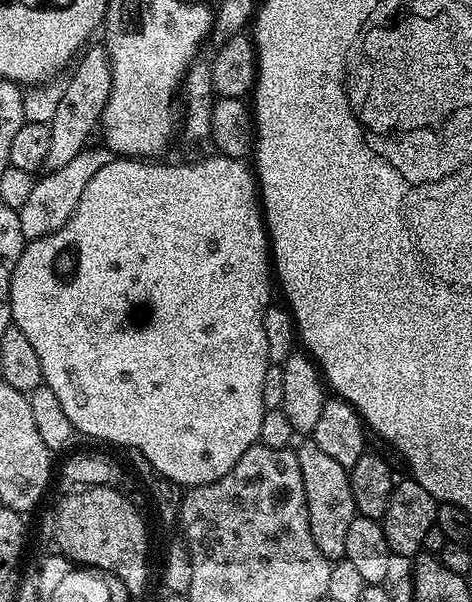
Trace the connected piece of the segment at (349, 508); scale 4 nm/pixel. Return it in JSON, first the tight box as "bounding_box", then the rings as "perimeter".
{"bounding_box":[297,441,357,561],"perimeter":[[[303,441],[297,447],[297,454],[301,465],[301,481],[305,485],[309,533],[313,533],[313,541],[325,558],[332,561],[342,560],[345,556],[345,537],[349,533],[349,525],[353,525],[357,518],[348,468],[337,465],[337,461],[333,461],[333,457],[328,457],[323,450],[317,449],[313,441]]]}

